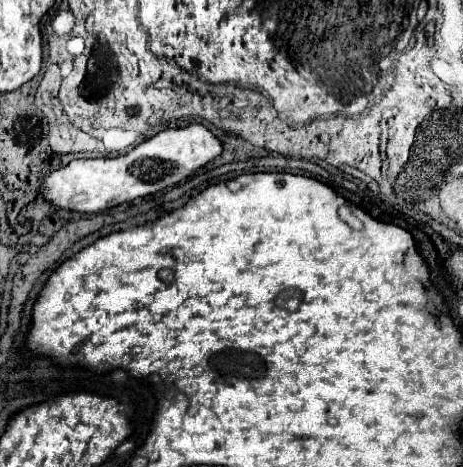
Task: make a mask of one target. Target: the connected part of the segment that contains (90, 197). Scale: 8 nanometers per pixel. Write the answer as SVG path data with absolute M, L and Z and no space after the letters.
M202 123L164 129L158 135L136 145L126 155L106 159L78 159L66 167L60 167L58 171L52 171L44 179L44 197L62 209L98 213L120 203L174 187L194 175L196 169L202 169L210 161L218 159L222 151L222 141L212 135Z

